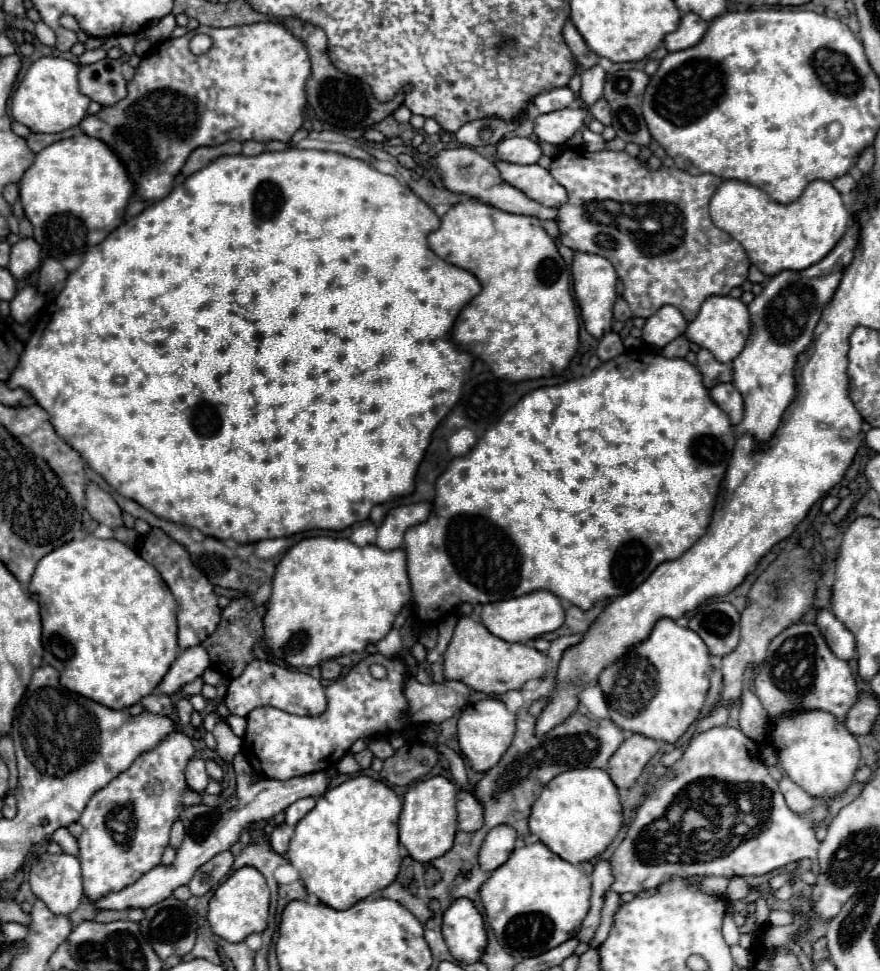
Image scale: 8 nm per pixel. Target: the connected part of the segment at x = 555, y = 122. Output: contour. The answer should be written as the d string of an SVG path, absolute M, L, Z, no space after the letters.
M565 107L565 109L553 111L553 113L539 115L533 123L535 125L533 133L545 143L563 145L583 127L585 115L587 113L579 107Z

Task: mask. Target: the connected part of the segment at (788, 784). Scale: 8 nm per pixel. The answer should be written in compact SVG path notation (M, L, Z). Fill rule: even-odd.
M787 775L779 781L779 789L785 795L787 805L797 813L805 813L815 805L815 799L805 789L801 789L797 783L793 783Z

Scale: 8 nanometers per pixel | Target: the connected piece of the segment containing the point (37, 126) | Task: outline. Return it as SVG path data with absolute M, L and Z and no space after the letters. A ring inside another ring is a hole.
M63 57L37 59L11 99L11 115L15 121L27 125L33 133L61 133L81 123L87 113L89 97L79 91L79 65Z

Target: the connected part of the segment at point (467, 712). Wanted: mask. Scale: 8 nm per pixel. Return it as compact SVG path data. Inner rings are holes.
M483 699L461 711L457 733L459 733L459 749L463 757L469 761L473 771L483 773L483 771L489 771L493 765L497 765L503 753L511 747L515 737L515 715L507 711L503 701Z

